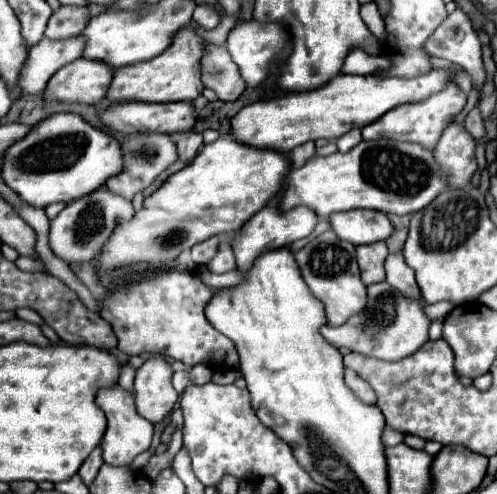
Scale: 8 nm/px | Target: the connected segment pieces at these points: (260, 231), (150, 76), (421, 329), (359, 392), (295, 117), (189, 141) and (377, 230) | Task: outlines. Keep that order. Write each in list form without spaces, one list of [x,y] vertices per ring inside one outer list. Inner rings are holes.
[[[265,206],[261,208],[255,216],[251,216],[245,226],[241,228],[241,232],[237,234],[235,242],[233,242],[233,252],[235,252],[235,258],[237,258],[237,266],[239,270],[249,270],[251,268],[251,262],[267,252],[267,250],[275,250],[275,248],[283,248],[283,246],[289,246],[301,238],[307,238],[315,224],[319,222],[317,214],[313,210],[307,210],[305,206],[295,206],[293,210],[279,210],[279,208],[273,208],[273,206]]]
[[[181,28],[179,34],[173,36],[171,44],[153,60],[139,62],[135,66],[123,66],[113,72],[113,80],[109,92],[105,96],[107,104],[115,102],[179,102],[179,100],[195,100],[203,82],[199,78],[199,54],[203,40],[193,32],[193,28]]]
[[[379,282],[379,284],[371,284],[367,288],[369,292],[369,302],[367,308],[363,310],[363,314],[351,318],[349,322],[345,322],[343,326],[323,326],[321,334],[335,346],[341,348],[349,348],[353,352],[361,352],[373,358],[383,358],[383,360],[399,360],[405,358],[409,354],[413,354],[415,350],[419,350],[427,340],[427,330],[431,320],[425,314],[425,302],[423,300],[415,300],[415,298],[407,298],[405,294],[401,294],[399,290],[393,290],[389,286],[389,282]]]
[[[345,370],[345,384],[353,390],[353,394],[361,402],[365,402],[365,404],[375,404],[377,402],[377,396],[375,396],[373,388],[363,378],[359,378],[353,370]]]
[[[441,68],[419,78],[377,78],[373,74],[371,76],[341,74],[339,78],[333,78],[327,86],[321,86],[319,90],[259,100],[241,108],[231,118],[231,138],[245,146],[253,146],[259,150],[277,150],[281,154],[287,154],[303,142],[317,138],[335,140],[345,132],[349,132],[351,128],[371,124],[393,106],[419,102],[443,90],[443,86],[451,80],[453,72]]]
[[[189,132],[185,136],[181,136],[177,140],[177,152],[179,152],[179,160],[183,162],[191,162],[197,156],[199,146],[203,144],[203,138],[199,132]]]
[[[347,210],[343,214],[331,214],[329,224],[341,240],[351,242],[353,246],[387,240],[393,232],[387,216],[377,210]]]

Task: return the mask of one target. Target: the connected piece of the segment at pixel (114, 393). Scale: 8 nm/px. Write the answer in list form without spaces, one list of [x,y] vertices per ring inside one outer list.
[[[119,384],[107,390],[99,390],[97,394],[97,404],[107,416],[107,430],[101,440],[101,450],[103,450],[103,460],[109,466],[129,466],[133,458],[151,446],[153,438],[153,424],[147,422],[137,410],[135,410],[135,398],[125,392]]]

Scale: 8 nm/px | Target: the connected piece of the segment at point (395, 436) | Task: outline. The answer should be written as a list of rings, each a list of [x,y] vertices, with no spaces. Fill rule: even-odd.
[[[385,426],[385,430],[383,430],[383,446],[395,446],[399,442],[403,442],[403,434],[395,432],[391,426]]]

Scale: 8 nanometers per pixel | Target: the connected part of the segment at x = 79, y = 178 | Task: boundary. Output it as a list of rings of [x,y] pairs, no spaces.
[[[55,112],[55,114],[47,116],[45,120],[35,124],[35,128],[27,134],[27,138],[13,142],[1,158],[3,182],[15,194],[19,194],[19,198],[25,204],[35,206],[35,208],[45,208],[53,202],[65,202],[67,204],[75,198],[81,198],[83,194],[89,194],[91,190],[103,186],[105,180],[111,174],[117,174],[119,168],[123,168],[123,156],[119,150],[119,142],[113,136],[109,136],[107,132],[93,128],[79,114],[73,114],[73,112]]]

